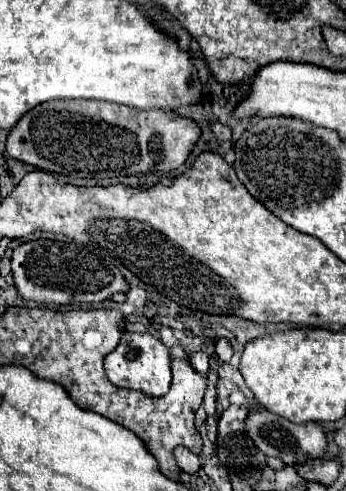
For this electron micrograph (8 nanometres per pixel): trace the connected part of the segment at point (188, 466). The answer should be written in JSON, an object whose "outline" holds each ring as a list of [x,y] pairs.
{"outline":[[[178,446],[174,448],[174,458],[176,458],[176,464],[180,466],[182,472],[188,472],[188,474],[196,474],[200,470],[200,458],[190,452],[186,446]]]}

